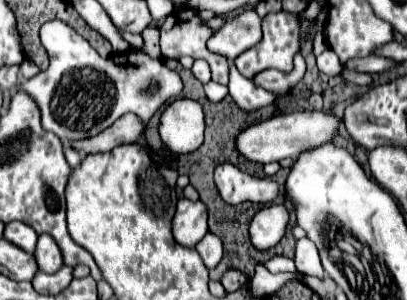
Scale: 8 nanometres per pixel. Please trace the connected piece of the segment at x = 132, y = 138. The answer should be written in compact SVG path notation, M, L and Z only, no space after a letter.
M122 115L112 127L108 127L100 135L90 137L90 139L82 139L82 141L74 141L72 147L76 147L78 151L82 149L86 153L112 151L118 145L136 143L138 139L142 139L144 129L146 129L146 123L142 123L142 119L138 119L136 115Z

